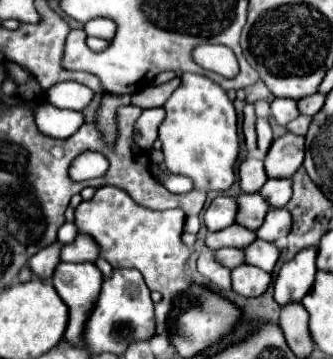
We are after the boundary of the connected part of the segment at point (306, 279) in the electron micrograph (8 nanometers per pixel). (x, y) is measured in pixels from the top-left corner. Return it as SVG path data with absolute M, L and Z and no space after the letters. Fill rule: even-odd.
M315 247L299 251L289 263L281 267L273 283L273 299L285 307L287 303L299 303L313 285L315 279Z

